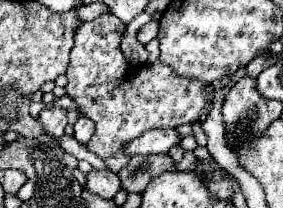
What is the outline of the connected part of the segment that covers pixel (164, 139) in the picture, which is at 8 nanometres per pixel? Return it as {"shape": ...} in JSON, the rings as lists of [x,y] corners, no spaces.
{"shape":[[[149,129],[137,139],[129,141],[123,147],[125,155],[151,155],[151,153],[167,153],[173,145],[179,143],[179,135],[175,129]]]}

